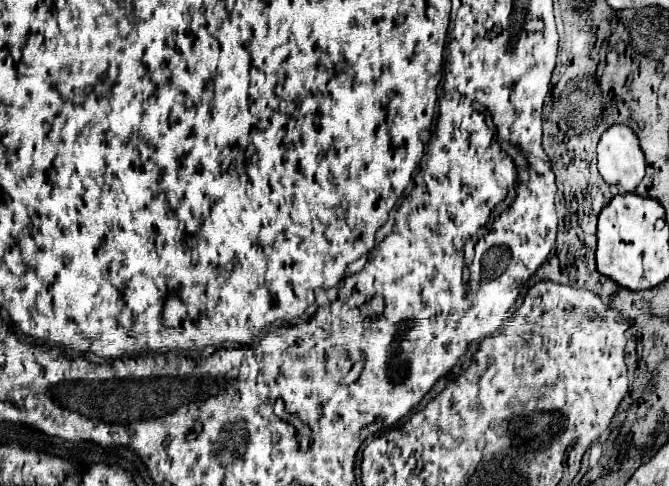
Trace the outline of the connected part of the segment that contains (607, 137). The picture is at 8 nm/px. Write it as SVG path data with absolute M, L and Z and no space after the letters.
M612 124L600 136L596 154L598 154L598 170L608 184L616 184L620 192L634 192L634 188L644 178L644 170L646 170L644 154L642 154L642 148L640 148L640 142L638 142L638 136L634 134L634 130L626 124Z

